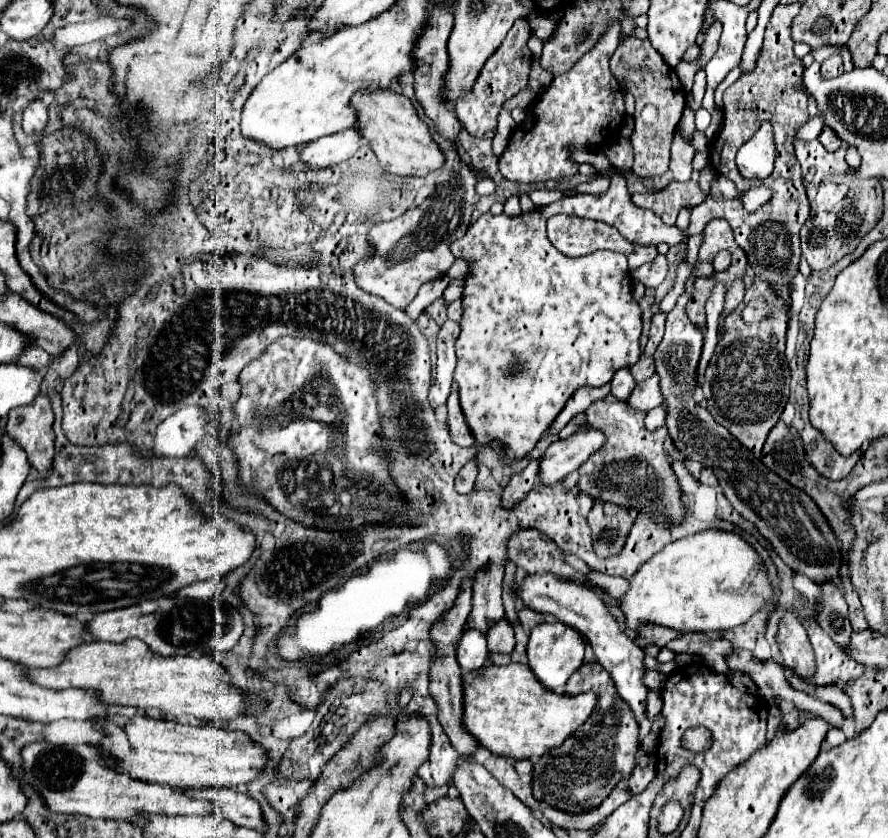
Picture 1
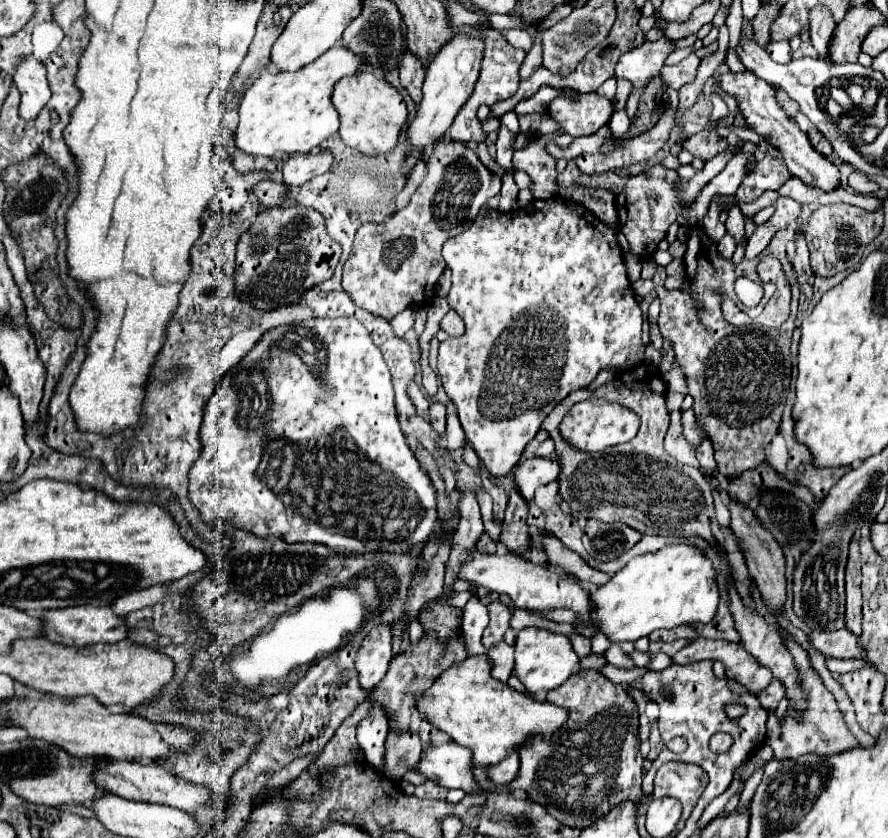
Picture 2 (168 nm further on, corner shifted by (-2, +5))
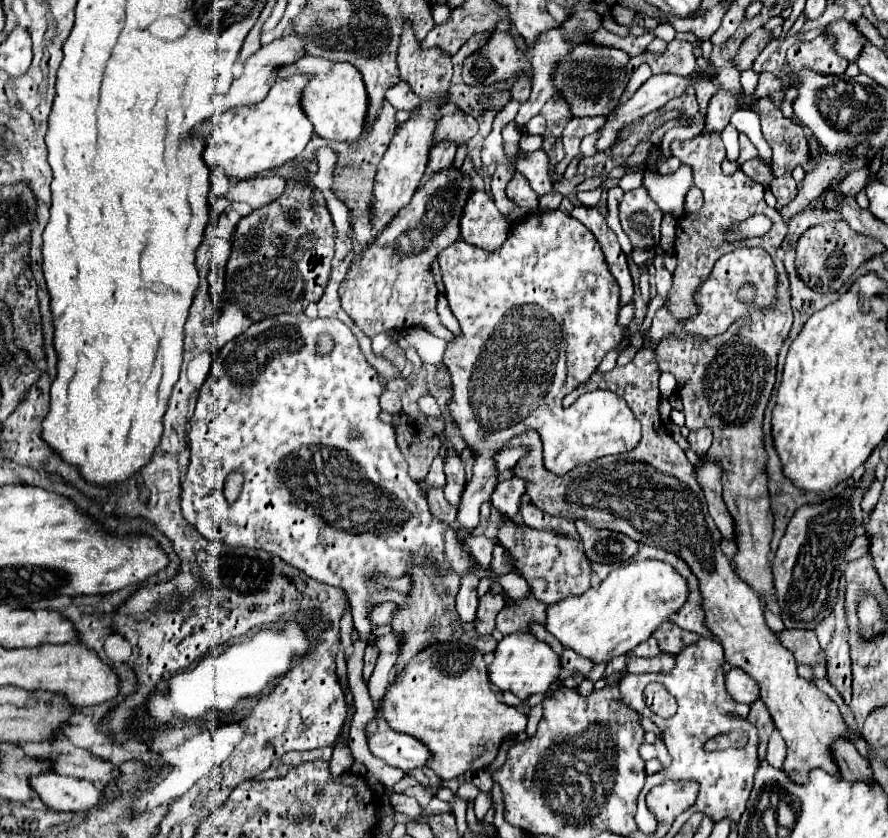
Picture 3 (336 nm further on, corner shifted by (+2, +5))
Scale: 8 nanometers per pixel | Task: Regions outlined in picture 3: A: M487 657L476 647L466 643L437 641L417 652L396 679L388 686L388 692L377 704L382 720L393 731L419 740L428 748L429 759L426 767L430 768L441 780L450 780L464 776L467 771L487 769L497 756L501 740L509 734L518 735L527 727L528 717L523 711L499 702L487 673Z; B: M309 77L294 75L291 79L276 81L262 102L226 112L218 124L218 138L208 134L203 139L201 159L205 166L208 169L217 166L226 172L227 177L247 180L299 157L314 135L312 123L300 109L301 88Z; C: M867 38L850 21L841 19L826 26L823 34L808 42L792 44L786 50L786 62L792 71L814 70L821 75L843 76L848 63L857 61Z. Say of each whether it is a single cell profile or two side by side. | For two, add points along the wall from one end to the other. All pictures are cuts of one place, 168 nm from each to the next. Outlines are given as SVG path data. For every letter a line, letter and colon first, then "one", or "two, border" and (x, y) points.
A: one
B: one
C: two, border (823, 33), (832, 40), (832, 48), (849, 62)

